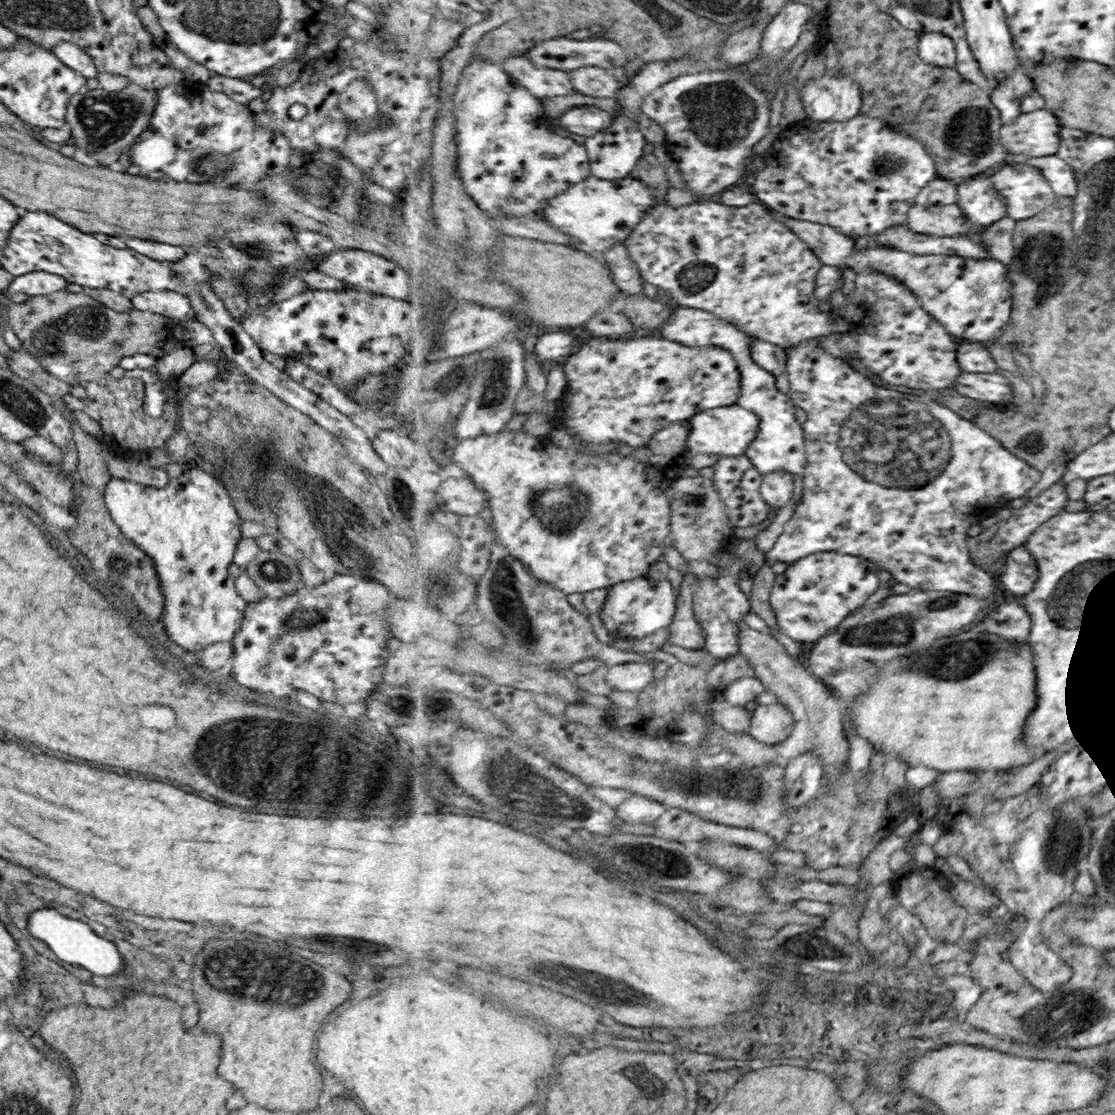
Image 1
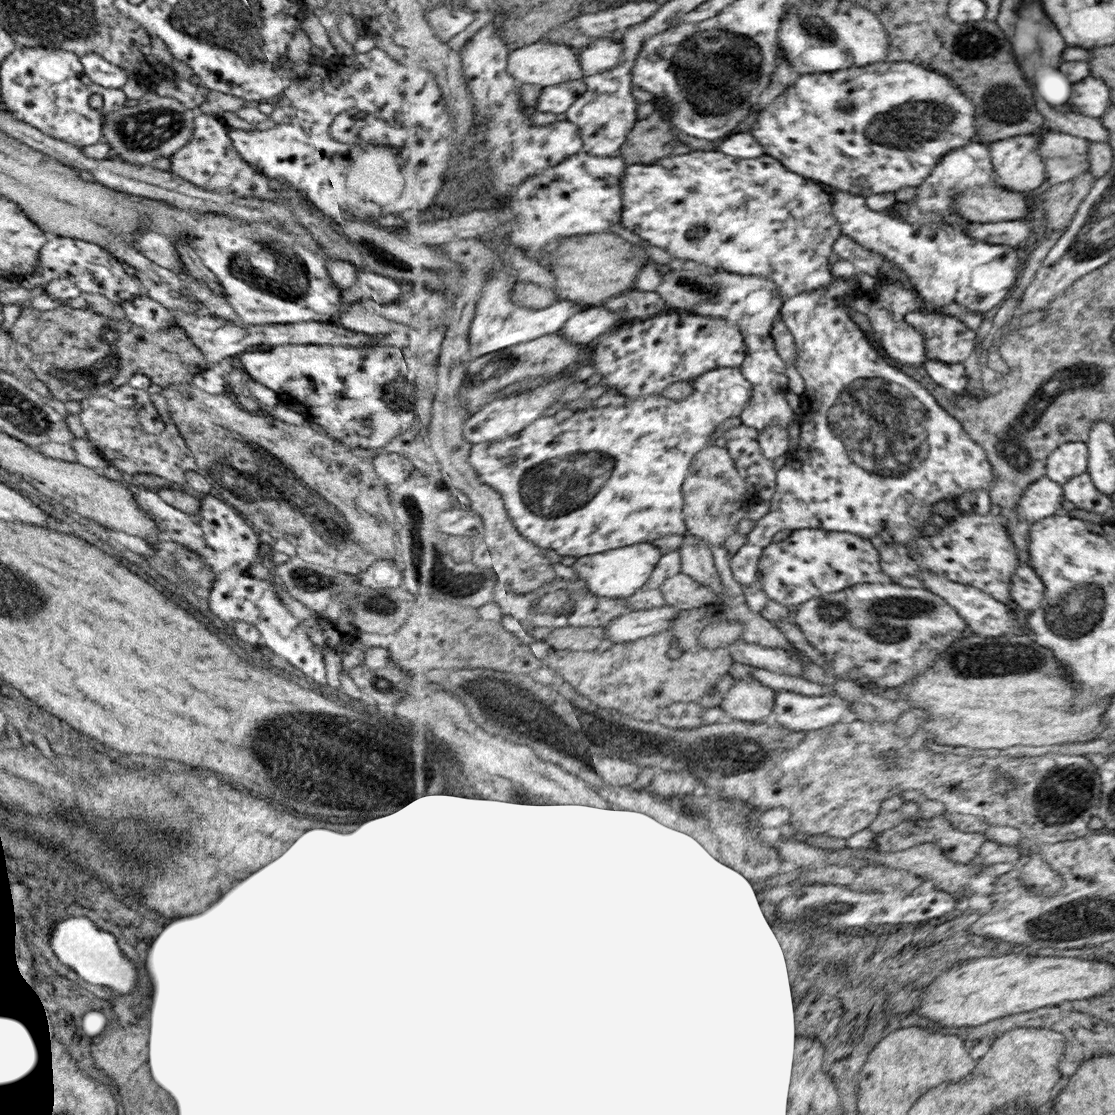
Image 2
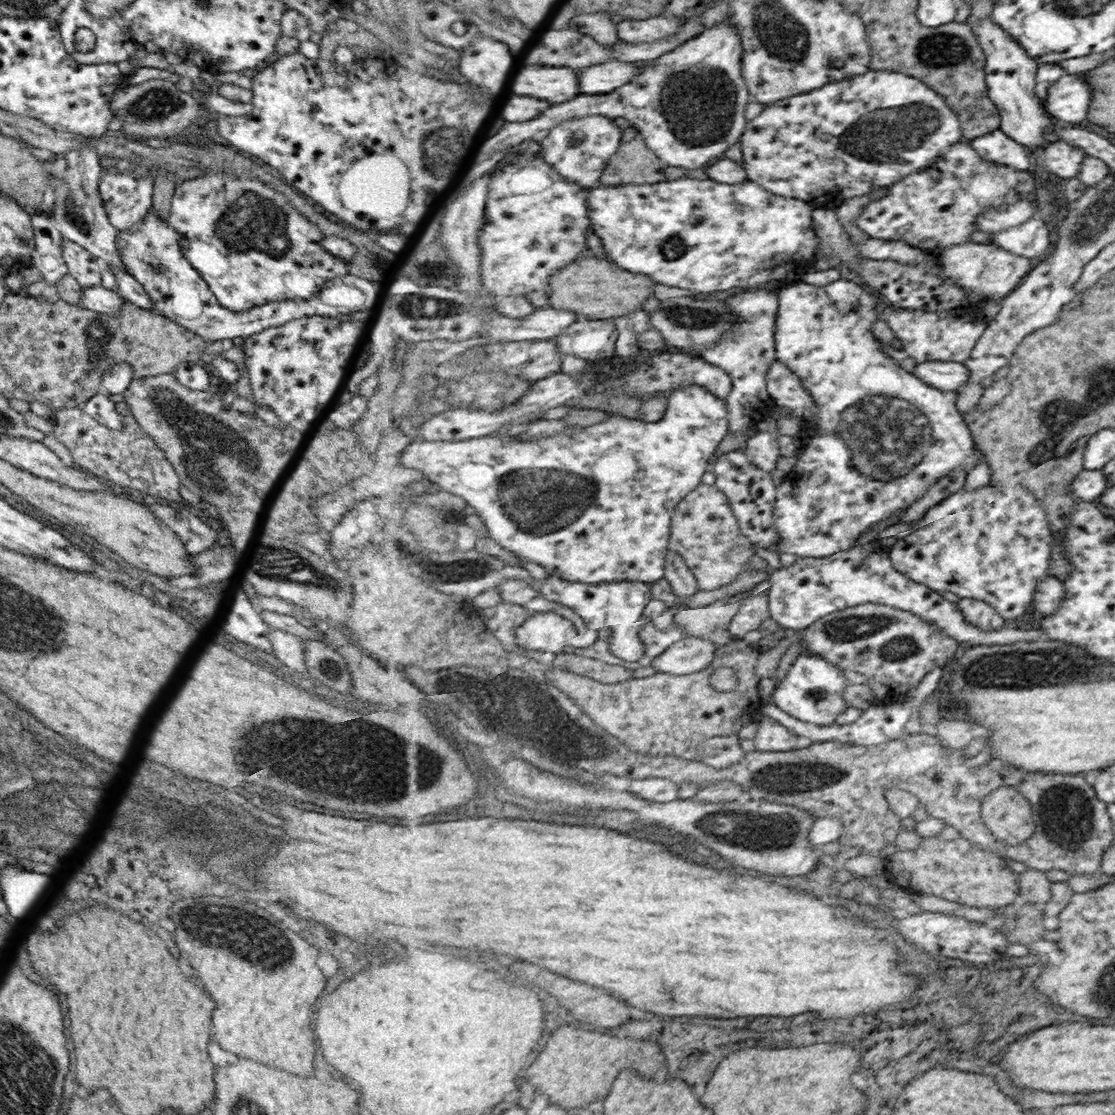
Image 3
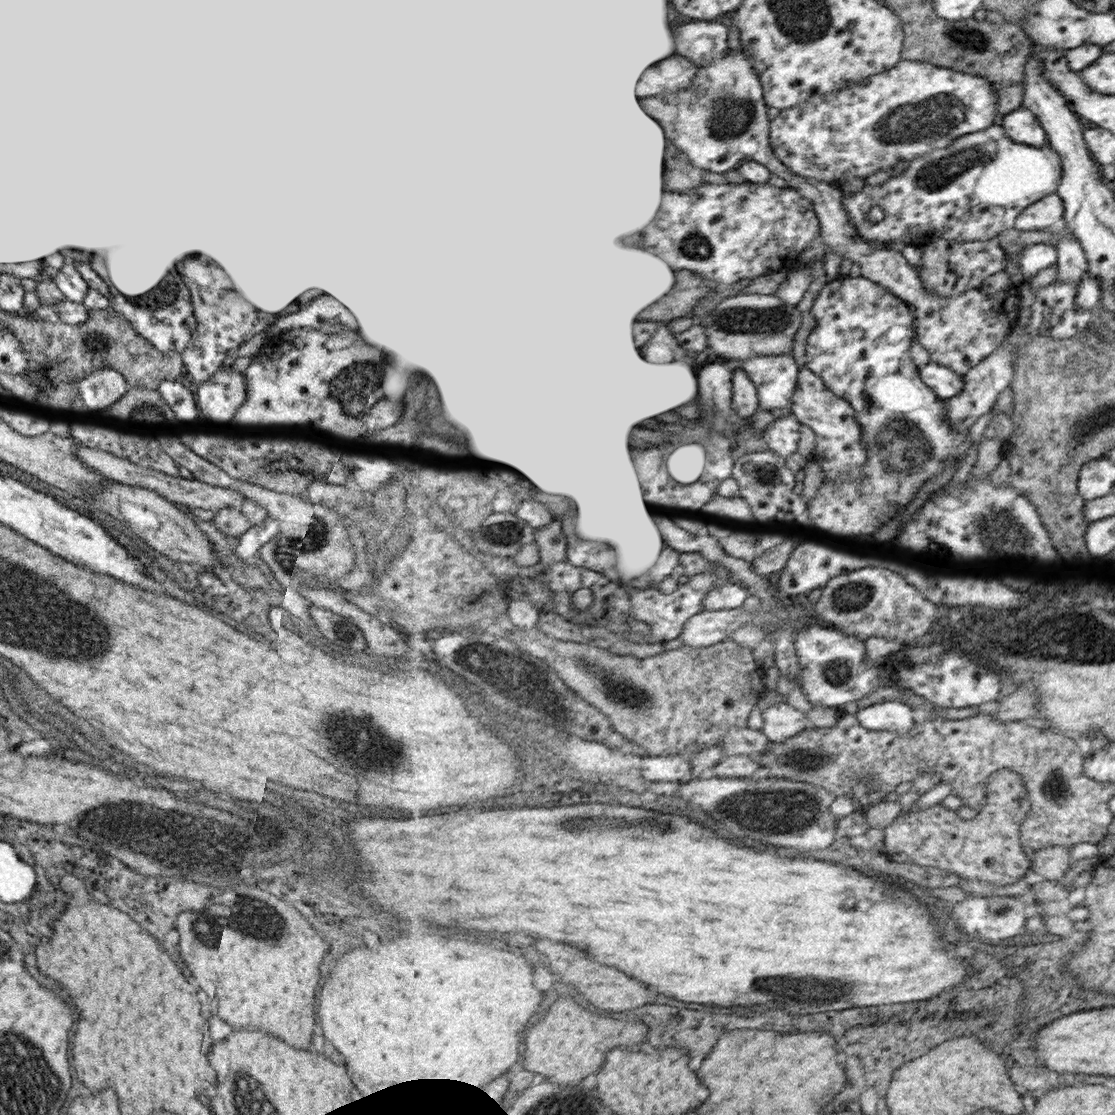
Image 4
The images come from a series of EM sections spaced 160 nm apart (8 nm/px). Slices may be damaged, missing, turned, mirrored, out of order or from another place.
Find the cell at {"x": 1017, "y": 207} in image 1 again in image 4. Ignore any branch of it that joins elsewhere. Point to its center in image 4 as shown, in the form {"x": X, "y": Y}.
{"x": 1104, "y": 147}

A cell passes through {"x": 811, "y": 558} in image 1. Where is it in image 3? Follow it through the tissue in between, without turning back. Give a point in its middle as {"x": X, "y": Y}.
{"x": 832, "y": 581}

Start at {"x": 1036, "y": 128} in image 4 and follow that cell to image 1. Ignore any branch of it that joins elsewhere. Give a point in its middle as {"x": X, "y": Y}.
{"x": 980, "y": 201}

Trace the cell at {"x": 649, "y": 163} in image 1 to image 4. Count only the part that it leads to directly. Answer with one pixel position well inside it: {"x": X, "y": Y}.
{"x": 667, "y": 167}

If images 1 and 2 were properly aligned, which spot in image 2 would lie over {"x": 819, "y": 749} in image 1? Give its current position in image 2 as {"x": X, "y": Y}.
{"x": 799, "y": 720}

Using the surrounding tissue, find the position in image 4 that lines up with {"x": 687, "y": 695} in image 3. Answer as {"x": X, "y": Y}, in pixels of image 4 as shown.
{"x": 687, "y": 673}

